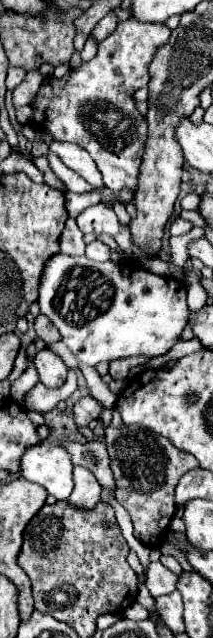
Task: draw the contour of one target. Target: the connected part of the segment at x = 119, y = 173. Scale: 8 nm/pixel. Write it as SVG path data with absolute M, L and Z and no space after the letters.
M127 19L99 43L99 51L91 61L83 61L79 67L69 69L61 79L45 79L35 101L31 103L35 109L33 121L37 125L45 123L45 131L55 141L69 141L89 151L103 175L105 187L117 195L117 201L121 205L129 205L133 201L133 195L137 191L139 165L147 141L147 121L139 113L133 93L147 85L147 63L151 61L151 55L155 55L155 47L159 47L159 43L167 43L169 35L171 29L163 23L139 23L137 19Z

